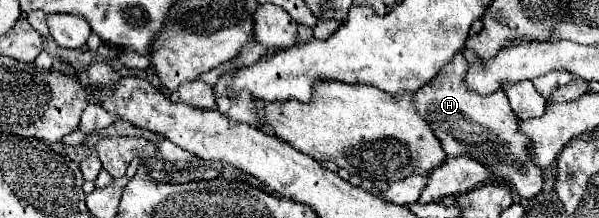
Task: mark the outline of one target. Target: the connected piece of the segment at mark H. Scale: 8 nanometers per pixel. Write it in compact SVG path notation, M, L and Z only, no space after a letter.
M456 53L444 69L430 79L422 89L414 93L414 105L418 113L432 125L448 157L468 155L470 159L486 165L494 181L514 185L516 193L524 199L534 197L542 191L546 175L544 169L534 165L528 151L530 139L520 131L520 121L508 105L504 91L492 95L478 95L466 89L464 75L468 63L462 53Z

